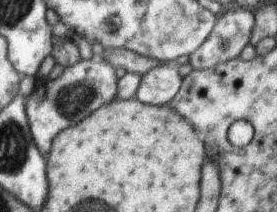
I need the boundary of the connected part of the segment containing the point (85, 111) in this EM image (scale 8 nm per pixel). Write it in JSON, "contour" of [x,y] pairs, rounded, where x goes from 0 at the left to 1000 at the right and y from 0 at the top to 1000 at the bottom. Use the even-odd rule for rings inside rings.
{"contour":[[[368,274],[289,288],[238,321],[231,349],[206,377],[148,382],[101,458],[105,571],[116,580],[119,646],[130,656],[134,693],[144,693],[148,712],[177,741],[191,703],[191,665],[227,608],[285,590],[365,505],[422,472],[430,392],[422,321]]]}

